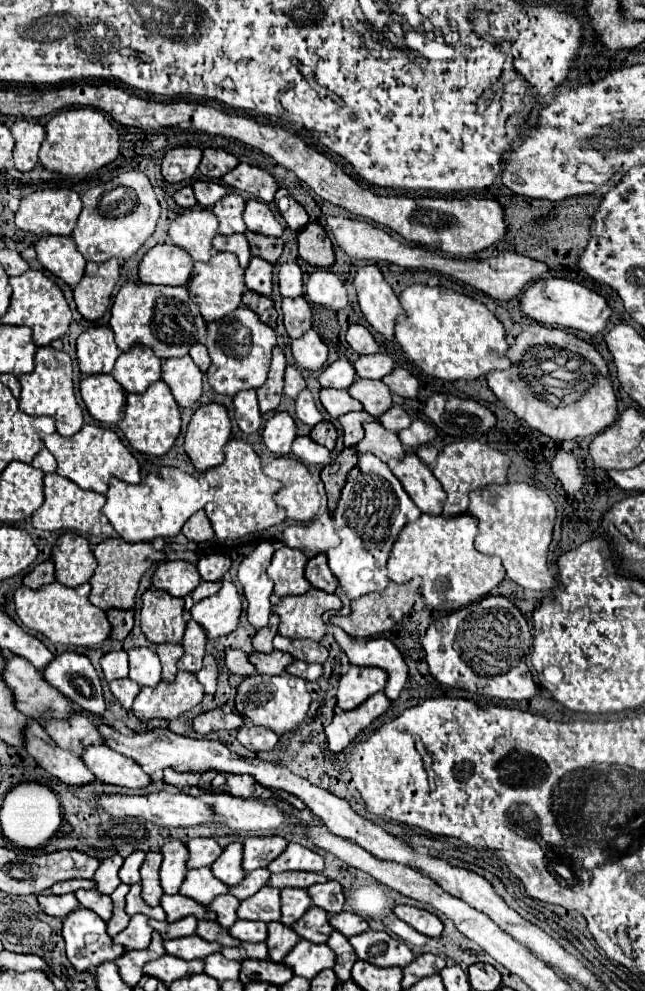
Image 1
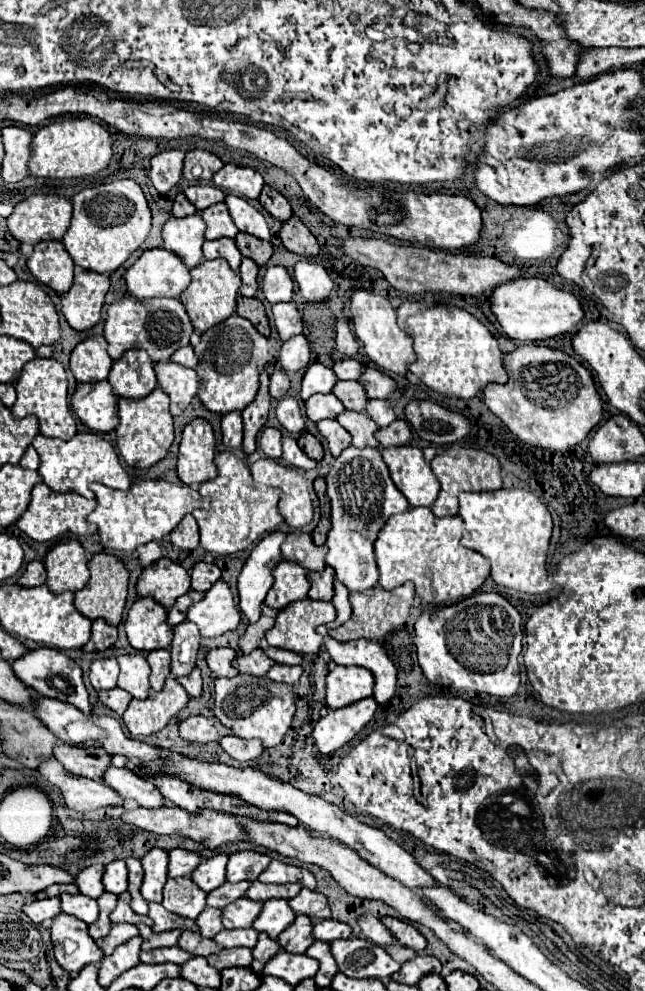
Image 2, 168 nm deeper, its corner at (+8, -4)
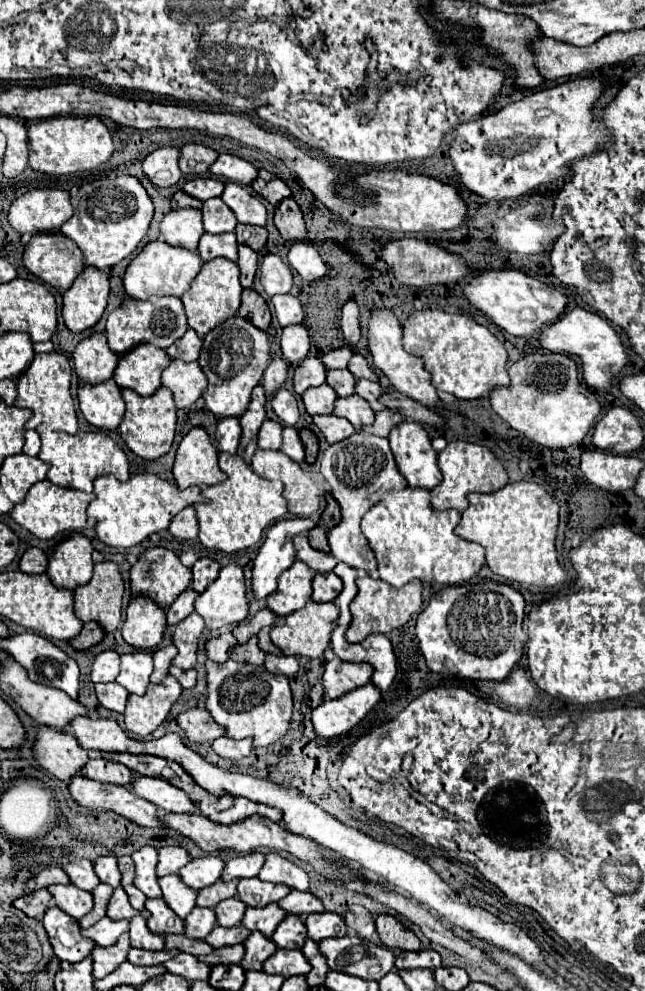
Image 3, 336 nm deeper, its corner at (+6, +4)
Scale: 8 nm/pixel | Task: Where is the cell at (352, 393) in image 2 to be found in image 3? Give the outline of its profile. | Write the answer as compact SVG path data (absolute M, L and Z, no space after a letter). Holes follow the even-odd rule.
M327 370L327 384L337 396L351 396L355 392L355 376L349 370Z

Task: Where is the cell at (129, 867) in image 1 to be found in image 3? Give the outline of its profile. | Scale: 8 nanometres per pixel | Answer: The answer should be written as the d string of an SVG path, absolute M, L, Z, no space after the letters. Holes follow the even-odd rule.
M103 856L103 858L97 858L93 862L95 866L95 874L99 876L101 882L117 888L121 884L121 874L119 874L119 868L117 868L117 858L113 856Z

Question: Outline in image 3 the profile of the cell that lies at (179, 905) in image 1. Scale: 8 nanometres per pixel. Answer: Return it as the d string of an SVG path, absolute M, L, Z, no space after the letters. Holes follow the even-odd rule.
M163 898L157 900L147 900L145 908L149 910L149 920L147 920L147 928L153 934L183 934L185 924L181 918L177 918L177 914L173 914L173 910L169 910L169 906L165 906Z

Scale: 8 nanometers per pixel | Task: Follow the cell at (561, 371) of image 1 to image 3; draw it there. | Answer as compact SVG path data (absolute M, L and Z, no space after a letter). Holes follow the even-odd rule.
M527 354L509 368L509 376L511 386L495 388L489 396L491 406L513 430L521 432L535 444L541 444L545 448L569 448L573 444L579 444L591 430L595 418L599 416L599 402L595 400L593 392L583 390L577 364L565 354Z

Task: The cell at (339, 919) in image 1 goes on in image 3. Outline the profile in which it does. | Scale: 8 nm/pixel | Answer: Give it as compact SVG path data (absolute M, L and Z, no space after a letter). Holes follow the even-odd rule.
M323 912L323 914L309 914L305 920L307 936L313 942L321 942L325 938L339 938L347 934L345 920L339 914Z

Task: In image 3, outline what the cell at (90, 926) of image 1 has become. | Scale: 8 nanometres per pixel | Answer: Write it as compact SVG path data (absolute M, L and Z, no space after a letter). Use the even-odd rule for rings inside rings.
M55 906L45 912L41 924L43 924L47 938L53 946L53 952L59 960L67 960L67 962L75 964L75 962L87 958L91 954L91 950L95 948L95 944L89 938L81 936L79 922Z

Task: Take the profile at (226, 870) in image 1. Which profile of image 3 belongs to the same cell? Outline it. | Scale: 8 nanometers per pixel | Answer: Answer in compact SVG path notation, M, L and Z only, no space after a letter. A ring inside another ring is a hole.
M205 856L205 858L193 858L183 870L179 872L179 878L191 886L193 890L201 890L209 886L211 882L217 882L223 872L223 860L219 856Z

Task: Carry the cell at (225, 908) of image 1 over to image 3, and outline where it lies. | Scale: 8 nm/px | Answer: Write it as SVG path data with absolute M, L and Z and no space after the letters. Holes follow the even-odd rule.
M195 908L185 920L187 938L205 938L215 928L215 912L211 908Z

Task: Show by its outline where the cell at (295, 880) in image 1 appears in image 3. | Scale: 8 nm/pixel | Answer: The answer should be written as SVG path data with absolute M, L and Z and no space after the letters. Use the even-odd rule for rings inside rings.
M249 878L249 880L239 880L237 886L237 898L245 902L247 906L253 908L263 908L271 902L279 902L285 898L291 890L285 884L271 884L271 882L261 882L259 878Z

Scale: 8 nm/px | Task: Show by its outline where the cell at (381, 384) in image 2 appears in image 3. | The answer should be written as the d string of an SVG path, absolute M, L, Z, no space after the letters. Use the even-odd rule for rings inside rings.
M353 354L353 358L349 360L349 366L347 366L355 378L367 378L367 380L377 380L377 374L369 368L367 360L361 356L361 354Z

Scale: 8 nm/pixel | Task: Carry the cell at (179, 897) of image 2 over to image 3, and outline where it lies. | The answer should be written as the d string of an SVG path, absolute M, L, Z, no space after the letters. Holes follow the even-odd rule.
M177 874L165 876L159 880L159 886L163 890L163 900L167 902L167 906L179 916L185 918L193 908L195 908L195 900L197 900L197 892L189 886L183 884L183 880Z

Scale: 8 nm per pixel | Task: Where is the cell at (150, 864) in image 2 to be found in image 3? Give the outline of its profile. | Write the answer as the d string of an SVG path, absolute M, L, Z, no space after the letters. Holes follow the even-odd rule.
M143 846L141 850L131 854L135 862L135 880L133 884L147 896L147 898L161 898L161 888L157 886L155 866L157 866L157 850L151 846Z

